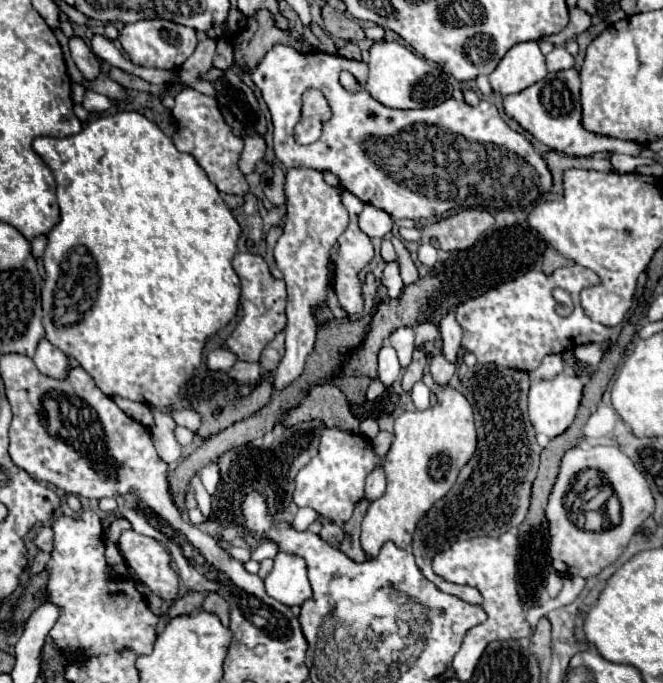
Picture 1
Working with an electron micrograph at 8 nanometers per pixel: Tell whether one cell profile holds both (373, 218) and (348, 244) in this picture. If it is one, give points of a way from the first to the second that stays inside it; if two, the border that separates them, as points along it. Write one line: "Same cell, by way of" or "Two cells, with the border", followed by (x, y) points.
Two cells, with the border (366, 204), (363, 212), (359, 215), (358, 224), (361, 231), (371, 239)

